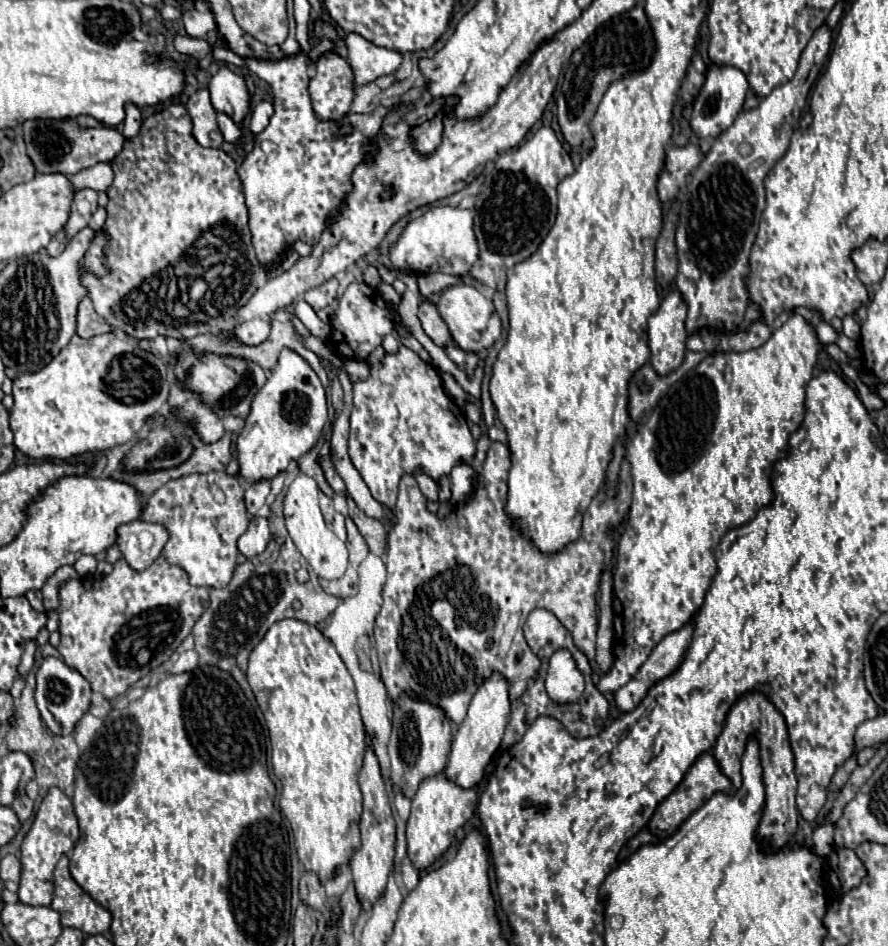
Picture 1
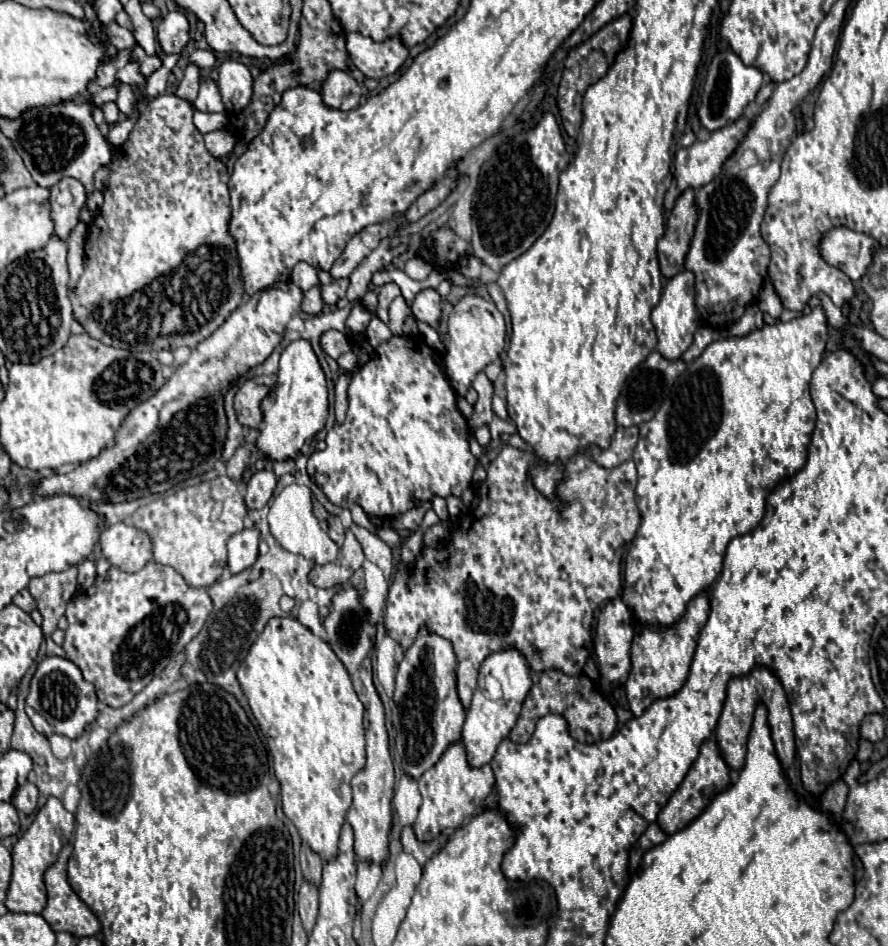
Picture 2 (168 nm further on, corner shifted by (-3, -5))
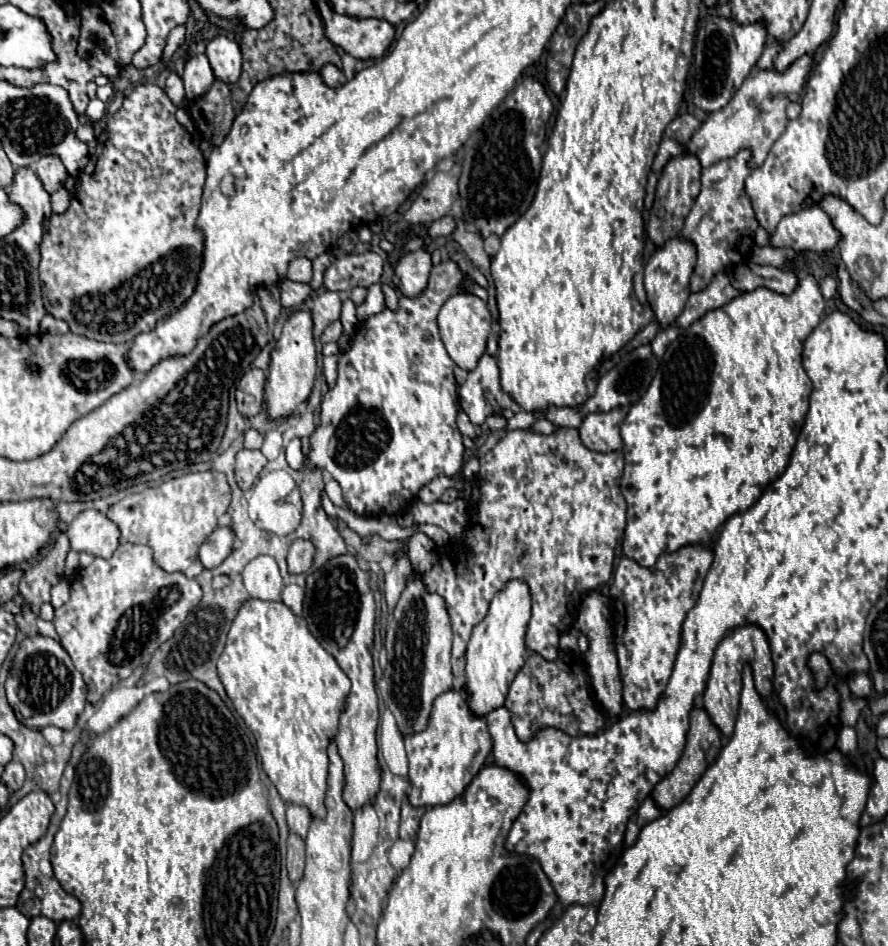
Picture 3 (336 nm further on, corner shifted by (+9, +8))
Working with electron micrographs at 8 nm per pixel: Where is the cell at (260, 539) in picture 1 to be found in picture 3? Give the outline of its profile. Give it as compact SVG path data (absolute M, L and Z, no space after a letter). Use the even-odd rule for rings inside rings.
M216 528L198 550L198 560L204 568L216 568L232 552L232 530Z

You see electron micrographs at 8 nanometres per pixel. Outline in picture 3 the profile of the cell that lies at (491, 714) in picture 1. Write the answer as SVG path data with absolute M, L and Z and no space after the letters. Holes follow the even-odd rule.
M508 580L506 586L492 598L486 618L474 628L466 650L466 690L472 698L472 710L476 714L488 714L496 706L502 706L508 694L508 686L520 666L526 660L526 628L530 620L532 600L524 580Z

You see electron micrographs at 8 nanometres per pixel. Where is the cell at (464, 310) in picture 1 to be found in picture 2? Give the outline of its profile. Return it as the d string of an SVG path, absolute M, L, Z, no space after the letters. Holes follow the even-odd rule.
M464 295L452 309L448 317L448 337L446 355L444 355L444 373L448 375L452 387L466 395L472 379L478 371L482 371L488 363L498 361L500 351L506 345L506 323L502 313L496 309L492 301L486 301L478 295Z

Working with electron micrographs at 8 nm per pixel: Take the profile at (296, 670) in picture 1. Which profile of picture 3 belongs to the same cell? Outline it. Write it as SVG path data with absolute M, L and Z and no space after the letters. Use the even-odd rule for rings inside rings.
M246 600L236 618L232 620L232 626L228 630L228 638L226 638L226 646L224 652L218 660L218 676L224 684L224 690L228 694L228 698L232 700L236 712L242 716L242 720L246 722L246 726L252 730L254 738L256 738L256 748L258 748L258 756L262 760L262 768L268 774L268 778L272 780L272 784L276 786L276 790L280 792L284 802L300 802L304 806L308 806L310 814L316 818L324 818L326 808L324 808L324 794L326 794L326 778L328 778L328 738L336 736L336 718L340 718L340 706L344 706L344 702L340 702L340 698L344 698L344 694L348 694L348 676L342 672L342 668L338 666L338 662L320 646L320 642L310 634L306 622L302 616L296 616L284 602L264 602L264 600Z

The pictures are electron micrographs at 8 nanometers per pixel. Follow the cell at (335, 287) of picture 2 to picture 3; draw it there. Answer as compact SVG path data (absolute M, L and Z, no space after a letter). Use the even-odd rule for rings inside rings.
M376 252L346 254L338 258L324 276L328 290L352 290L354 286L372 286L382 278L382 258Z

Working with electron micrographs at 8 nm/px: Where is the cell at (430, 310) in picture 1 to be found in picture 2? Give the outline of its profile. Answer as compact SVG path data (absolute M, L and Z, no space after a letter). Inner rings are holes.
M424 289L416 295L416 299L412 303L412 313L416 319L438 329L440 327L440 315L442 315L440 305L442 305L440 295L434 289Z

